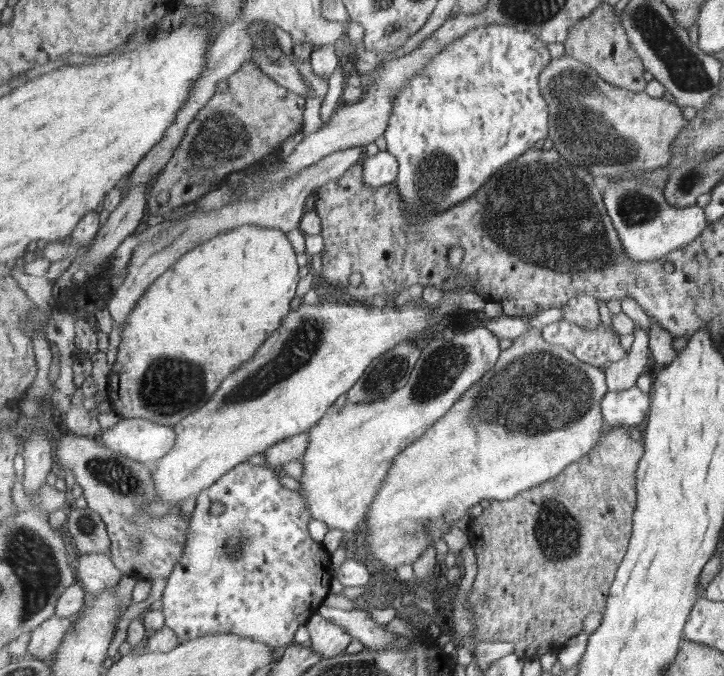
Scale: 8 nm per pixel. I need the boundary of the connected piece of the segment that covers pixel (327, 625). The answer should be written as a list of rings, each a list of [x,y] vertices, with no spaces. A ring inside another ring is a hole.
[[[319,613],[310,619],[306,627],[310,633],[311,648],[321,659],[342,655],[351,644],[353,636]]]

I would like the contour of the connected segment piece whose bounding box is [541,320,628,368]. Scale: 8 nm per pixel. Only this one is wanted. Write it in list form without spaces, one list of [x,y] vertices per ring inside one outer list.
[[[560,320],[546,325],[541,331],[547,342],[567,347],[581,362],[595,365],[595,368],[608,366],[628,355],[621,344],[622,336],[613,328],[606,328],[602,322],[595,330],[587,330],[573,322]]]

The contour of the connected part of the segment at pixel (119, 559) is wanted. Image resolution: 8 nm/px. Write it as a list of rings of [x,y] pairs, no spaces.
[[[72,433],[63,434],[59,438],[59,446],[55,449],[55,456],[57,464],[63,470],[67,469],[73,472],[75,481],[83,490],[87,506],[91,510],[99,512],[101,518],[106,522],[108,534],[112,540],[108,553],[115,562],[115,566],[125,575],[130,575],[130,571],[133,570],[132,576],[146,578],[149,582],[156,581],[157,578],[168,579],[185,554],[191,518],[181,516],[181,506],[173,508],[169,514],[155,515],[155,517],[143,511],[149,504],[157,502],[157,498],[159,498],[154,477],[155,464],[146,464],[127,458],[120,452],[105,446],[98,438],[82,437]]]

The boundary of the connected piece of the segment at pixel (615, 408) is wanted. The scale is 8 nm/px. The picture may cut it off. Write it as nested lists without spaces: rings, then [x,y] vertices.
[[[631,388],[610,391],[603,397],[603,418],[609,427],[636,427],[650,414],[652,398],[649,393]]]

